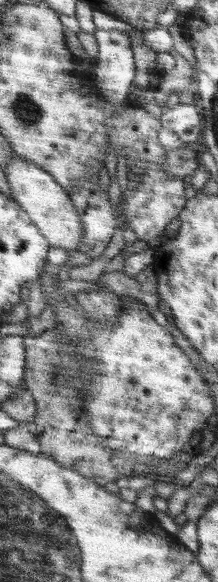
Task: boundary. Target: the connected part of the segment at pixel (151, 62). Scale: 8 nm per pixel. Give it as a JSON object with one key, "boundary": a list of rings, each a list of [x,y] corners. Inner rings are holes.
{"boundary":[[[134,28],[126,34],[131,38],[130,48],[132,48],[136,70],[133,84],[140,90],[156,90],[165,76],[164,70],[158,70],[158,63],[156,63],[158,53],[148,49],[142,31]]]}

